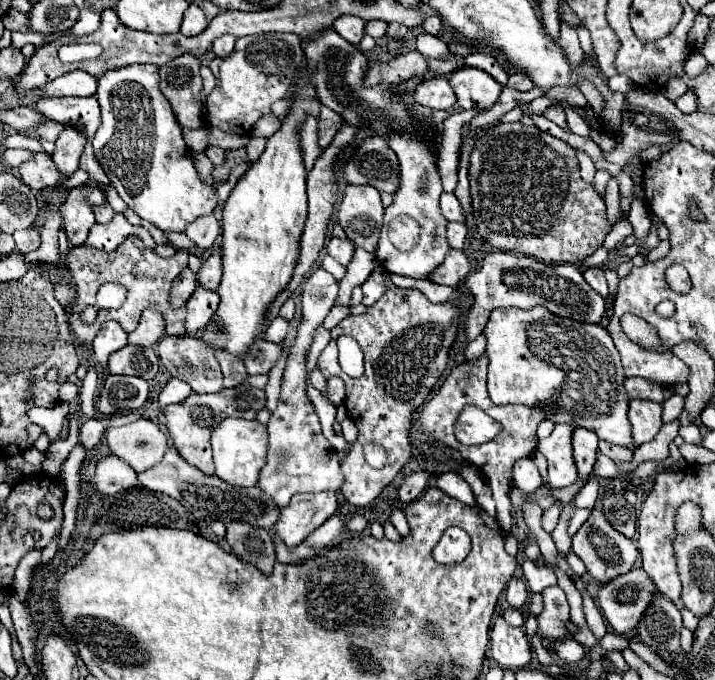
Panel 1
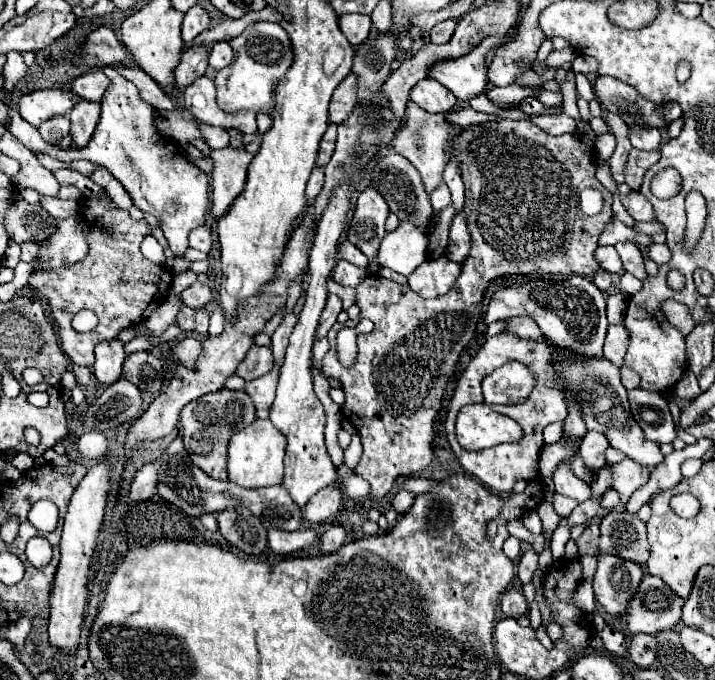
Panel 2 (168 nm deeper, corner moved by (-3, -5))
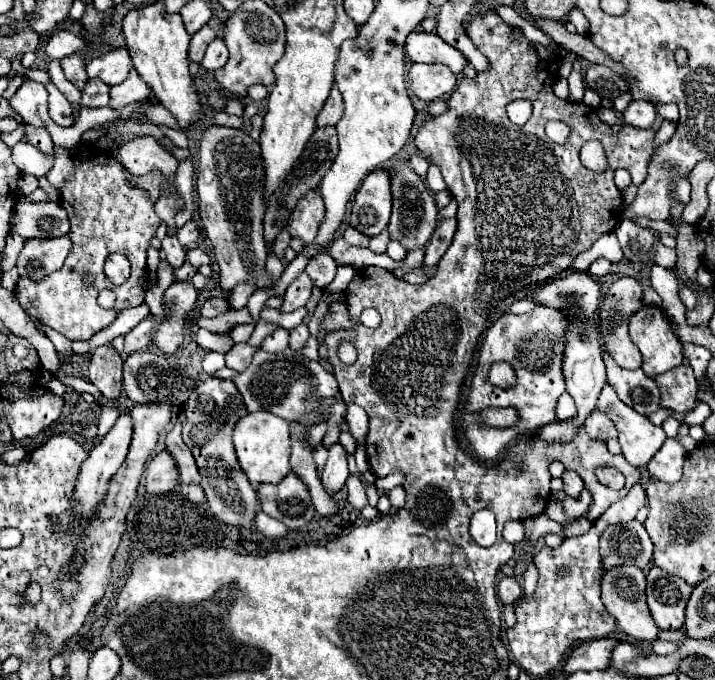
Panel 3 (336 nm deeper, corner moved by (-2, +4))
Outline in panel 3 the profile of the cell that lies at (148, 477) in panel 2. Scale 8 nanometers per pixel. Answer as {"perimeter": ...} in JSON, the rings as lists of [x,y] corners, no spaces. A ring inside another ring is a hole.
{"perimeter":[[[166,450],[148,462],[144,480],[146,480],[144,486],[148,494],[164,494],[164,492],[174,490],[176,480],[178,480],[178,470],[172,456]]]}

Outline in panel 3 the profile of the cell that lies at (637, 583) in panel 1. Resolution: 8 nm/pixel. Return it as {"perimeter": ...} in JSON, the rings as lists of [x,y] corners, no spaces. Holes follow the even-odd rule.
{"perimeter":[[[656,566],[648,570],[648,610],[652,620],[662,630],[680,630],[684,626],[684,608],[692,594],[682,578],[672,576]]]}

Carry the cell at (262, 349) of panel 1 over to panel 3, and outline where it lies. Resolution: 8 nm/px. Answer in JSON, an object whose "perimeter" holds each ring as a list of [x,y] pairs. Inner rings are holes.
{"perimeter":[[[244,342],[244,344],[234,344],[234,346],[226,352],[226,366],[232,368],[232,370],[244,372],[244,370],[250,366],[256,350],[258,350],[256,346],[250,346],[250,344],[246,344],[246,342]]]}

